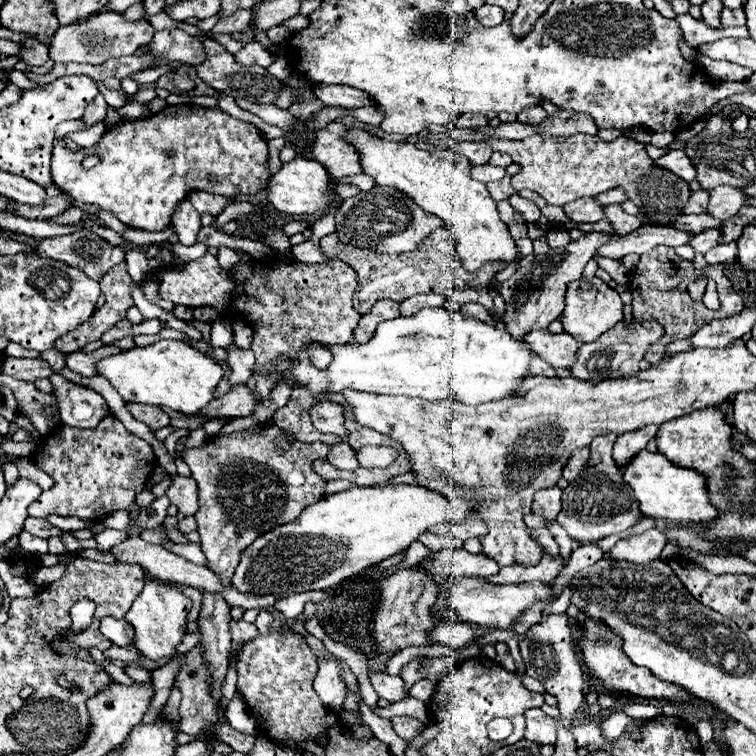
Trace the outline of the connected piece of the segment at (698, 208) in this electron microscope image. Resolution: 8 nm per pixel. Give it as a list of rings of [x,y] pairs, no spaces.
[[[695,190],[691,192],[691,200],[687,202],[687,208],[683,208],[683,214],[701,214],[705,206],[707,206],[707,192]]]

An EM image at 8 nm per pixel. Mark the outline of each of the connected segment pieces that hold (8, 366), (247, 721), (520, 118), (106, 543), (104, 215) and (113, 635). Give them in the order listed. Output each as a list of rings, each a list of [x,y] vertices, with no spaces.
[[[3,356],[3,374],[11,374],[17,380],[35,382],[37,378],[51,376],[51,368],[41,358],[11,358],[11,356]]]
[[[239,690],[235,692],[235,696],[231,698],[231,702],[227,706],[227,720],[241,734],[257,734],[257,720],[249,712],[249,708],[247,708]]]
[[[535,106],[535,108],[527,108],[527,110],[519,112],[517,114],[517,122],[523,122],[523,124],[539,124],[545,116],[547,116],[547,112],[541,106]]]
[[[103,530],[101,534],[95,536],[95,540],[97,540],[97,548],[101,552],[107,552],[115,544],[121,544],[123,540],[127,540],[127,532],[121,532],[121,530]]]
[[[100,210],[95,216],[96,218],[100,218],[100,221],[102,223],[104,222],[105,226],[108,226],[119,234],[122,234],[123,230],[127,228],[127,226],[120,222],[112,213],[105,210]]]
[[[107,616],[107,618],[101,620],[99,630],[101,630],[115,646],[123,646],[123,648],[125,648],[125,646],[131,646],[131,644],[133,644],[133,626],[131,626],[125,618],[117,620],[117,618],[113,618],[113,616]]]

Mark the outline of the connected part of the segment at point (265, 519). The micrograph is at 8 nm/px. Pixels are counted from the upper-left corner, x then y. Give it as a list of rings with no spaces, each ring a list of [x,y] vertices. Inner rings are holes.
[[[259,424],[243,432],[233,432],[229,436],[209,438],[199,448],[187,448],[181,454],[199,486],[199,512],[195,514],[195,520],[199,526],[197,532],[201,536],[201,550],[207,558],[207,568],[215,572],[225,584],[231,584],[231,576],[235,572],[235,566],[239,564],[239,554],[243,552],[243,548],[247,548],[263,532],[295,520],[303,508],[315,504],[325,494],[325,482],[313,472],[311,464],[317,458],[327,458],[329,446],[323,442],[305,444],[293,440],[291,448],[283,450],[275,448],[275,440],[279,436],[283,436],[283,430],[279,426]]]

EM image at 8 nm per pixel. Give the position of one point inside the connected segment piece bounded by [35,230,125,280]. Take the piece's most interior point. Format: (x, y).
(84, 250)

